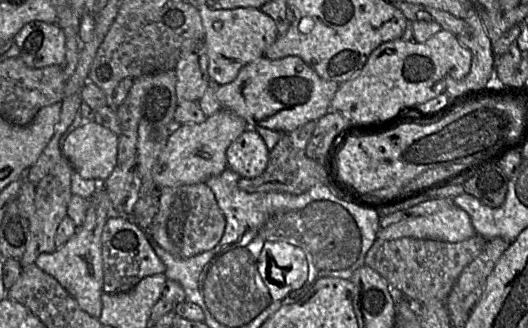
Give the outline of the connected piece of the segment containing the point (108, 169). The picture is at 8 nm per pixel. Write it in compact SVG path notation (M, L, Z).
M89 122L79 126L64 140L61 153L84 179L104 181L112 173L117 159L118 135Z

